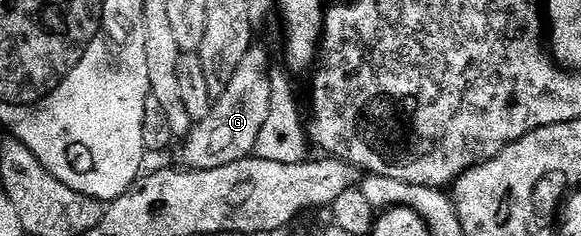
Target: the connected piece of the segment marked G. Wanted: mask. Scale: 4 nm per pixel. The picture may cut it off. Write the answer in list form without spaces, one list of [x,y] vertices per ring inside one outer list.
[[[251,44],[240,67],[236,69],[232,83],[228,83],[226,90],[216,98],[208,119],[197,122],[190,136],[181,142],[185,168],[224,167],[224,163],[236,163],[253,154],[256,139],[268,119],[268,107],[272,107],[272,62],[269,51],[258,44]]]

